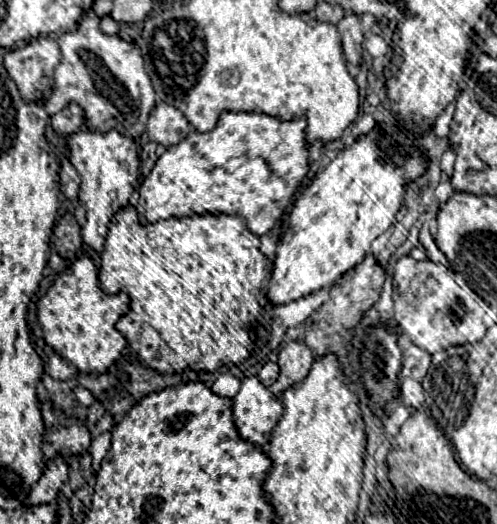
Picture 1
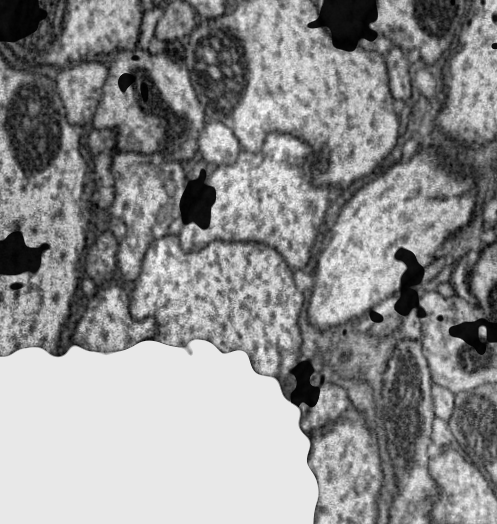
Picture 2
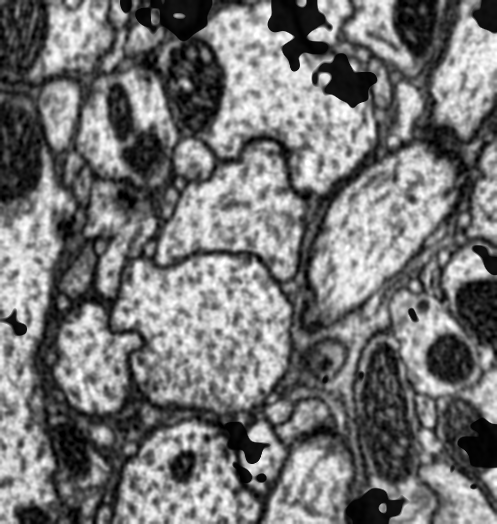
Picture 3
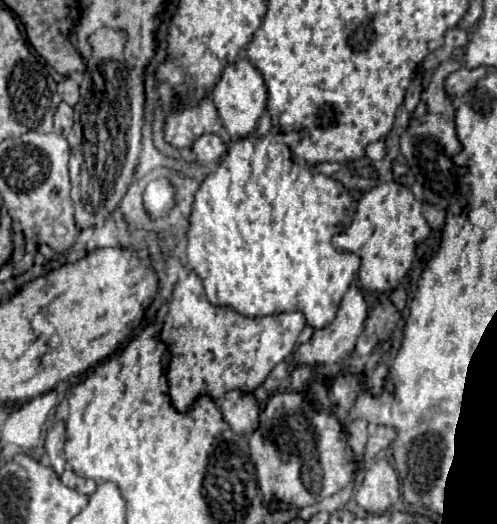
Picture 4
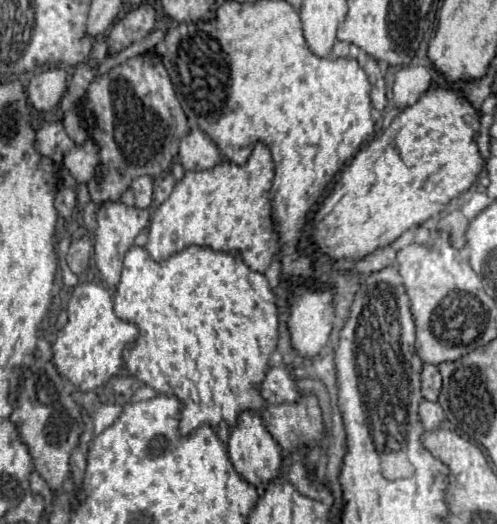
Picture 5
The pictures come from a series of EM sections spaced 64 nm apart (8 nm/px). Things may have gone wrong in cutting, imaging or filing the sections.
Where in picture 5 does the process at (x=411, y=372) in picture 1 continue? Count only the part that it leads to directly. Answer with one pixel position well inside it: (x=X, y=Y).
(x=431, y=384)

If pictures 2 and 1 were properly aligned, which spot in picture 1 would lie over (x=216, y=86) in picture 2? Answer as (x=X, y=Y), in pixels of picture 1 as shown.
(x=174, y=76)

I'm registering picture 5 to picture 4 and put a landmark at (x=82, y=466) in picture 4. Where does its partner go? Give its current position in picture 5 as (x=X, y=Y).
(x=348, y=61)

